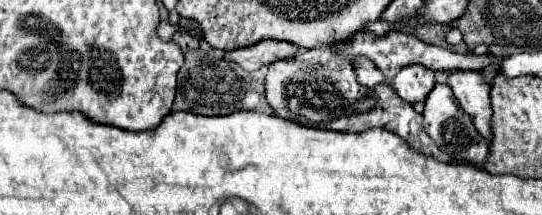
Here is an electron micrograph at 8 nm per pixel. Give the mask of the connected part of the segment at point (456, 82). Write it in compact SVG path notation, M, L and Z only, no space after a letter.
M455 71L447 77L461 109L473 119L477 131L491 139L491 97L489 83L479 71Z

